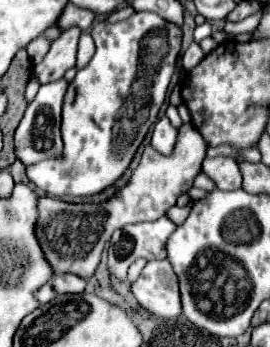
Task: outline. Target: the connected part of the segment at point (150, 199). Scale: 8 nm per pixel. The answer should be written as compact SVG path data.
M184 123L178 131L178 141L170 155L158 153L152 145L144 147L140 163L130 175L130 181L124 187L120 187L112 199L96 205L66 203L54 197L40 197L40 217L36 225L36 235L54 273L74 273L84 279L90 279L100 263L104 245L110 241L116 229L122 229L124 225L136 221L160 219L172 205L176 205L178 195L186 193L192 187L194 177L200 173L206 147L208 145L204 137L198 133L198 129L194 133L194 125Z

